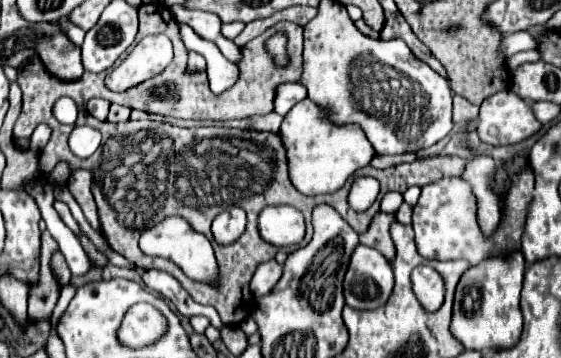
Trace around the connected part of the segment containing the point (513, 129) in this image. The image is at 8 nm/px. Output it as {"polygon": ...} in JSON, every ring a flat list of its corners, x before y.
{"polygon":[[496,93,480,107,478,137,490,145,514,145,538,133,542,123,534,117,532,105,516,93]]}

